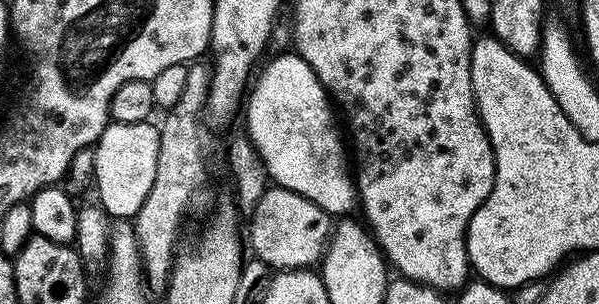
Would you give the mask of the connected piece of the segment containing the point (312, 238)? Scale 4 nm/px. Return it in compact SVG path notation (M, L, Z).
M268 187L259 200L254 202L251 226L245 235L251 239L249 249L254 260L264 261L268 270L310 269L318 266L327 251L327 241L331 237L333 217L295 191L278 187Z

